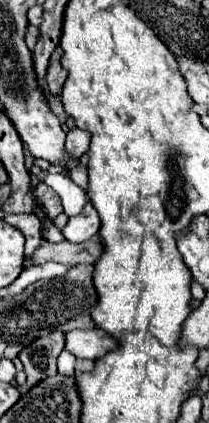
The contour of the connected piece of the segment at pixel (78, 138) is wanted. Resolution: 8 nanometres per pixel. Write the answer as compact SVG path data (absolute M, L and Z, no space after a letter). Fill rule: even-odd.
M78 127L68 129L68 135L66 135L66 149L68 149L72 155L82 157L82 153L88 151L88 145L90 145L90 133L88 133L88 131L78 129Z

